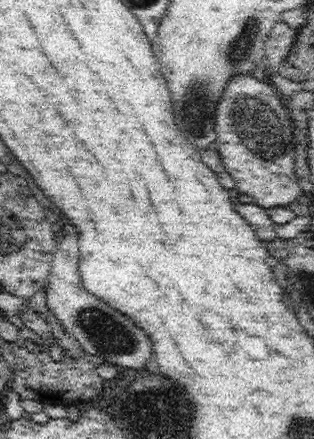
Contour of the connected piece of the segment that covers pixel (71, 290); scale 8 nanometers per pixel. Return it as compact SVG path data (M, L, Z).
M68 229L60 234L58 246L52 257L48 283L46 285L46 307L57 317L67 337L76 339L82 351L105 358L106 364L123 367L143 367L153 355L151 341L141 327L137 327L127 315L115 311L103 298L99 298L83 286L79 274L79 236Z

